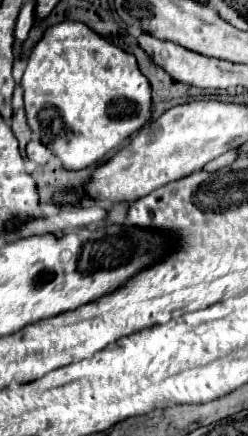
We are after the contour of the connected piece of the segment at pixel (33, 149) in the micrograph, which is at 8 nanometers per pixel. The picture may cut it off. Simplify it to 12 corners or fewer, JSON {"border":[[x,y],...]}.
{"border":[[40,141],[26,145],[26,157],[38,165],[46,163],[48,149]]}

